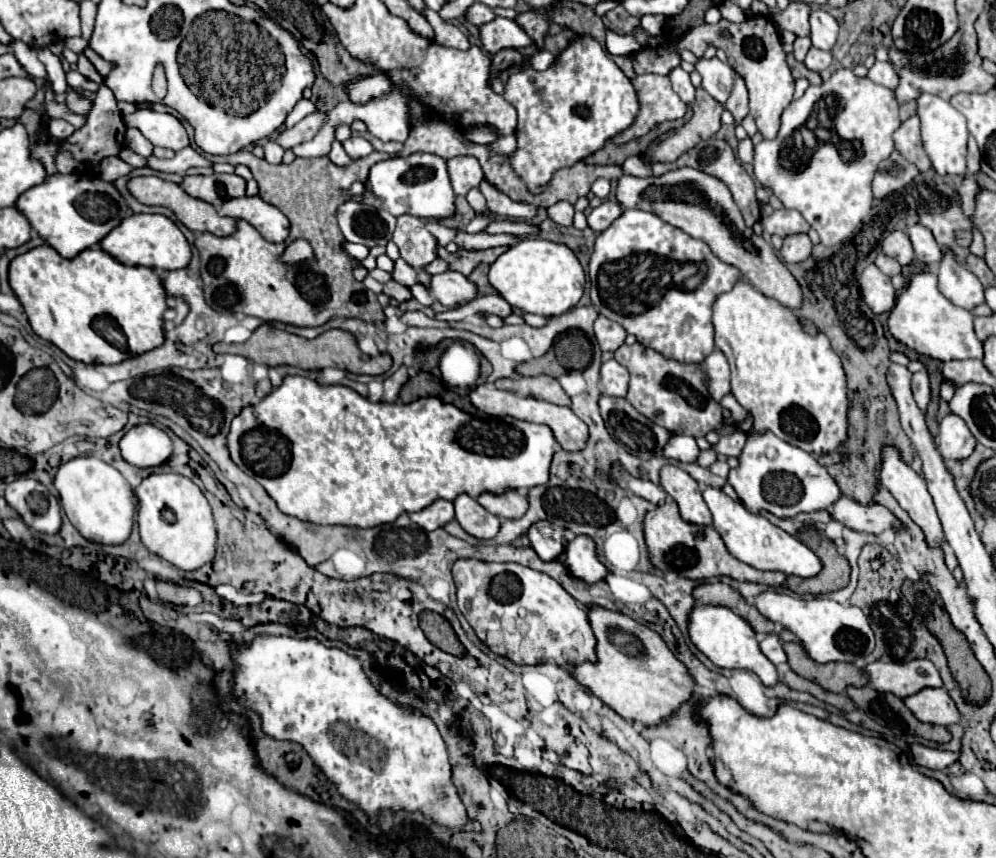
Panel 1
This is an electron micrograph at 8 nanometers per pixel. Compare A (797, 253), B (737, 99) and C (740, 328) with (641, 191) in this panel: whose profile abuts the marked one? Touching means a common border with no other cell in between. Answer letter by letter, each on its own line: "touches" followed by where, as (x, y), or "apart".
A: touches (780, 257)
B: apart
C: touches (767, 295)

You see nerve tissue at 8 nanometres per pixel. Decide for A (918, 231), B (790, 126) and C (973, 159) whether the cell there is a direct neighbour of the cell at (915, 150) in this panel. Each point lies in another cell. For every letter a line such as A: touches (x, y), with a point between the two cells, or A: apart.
A: apart
B: touches (893, 133)
C: apart

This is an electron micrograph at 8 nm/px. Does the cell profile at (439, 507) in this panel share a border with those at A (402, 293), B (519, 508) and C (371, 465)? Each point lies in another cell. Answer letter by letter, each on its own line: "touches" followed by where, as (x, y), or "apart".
A: apart
B: apart
C: touches (430, 504)

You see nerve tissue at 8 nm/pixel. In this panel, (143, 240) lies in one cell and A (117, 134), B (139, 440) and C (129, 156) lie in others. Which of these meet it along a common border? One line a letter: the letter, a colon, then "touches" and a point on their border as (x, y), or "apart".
A: apart
B: apart
C: apart

